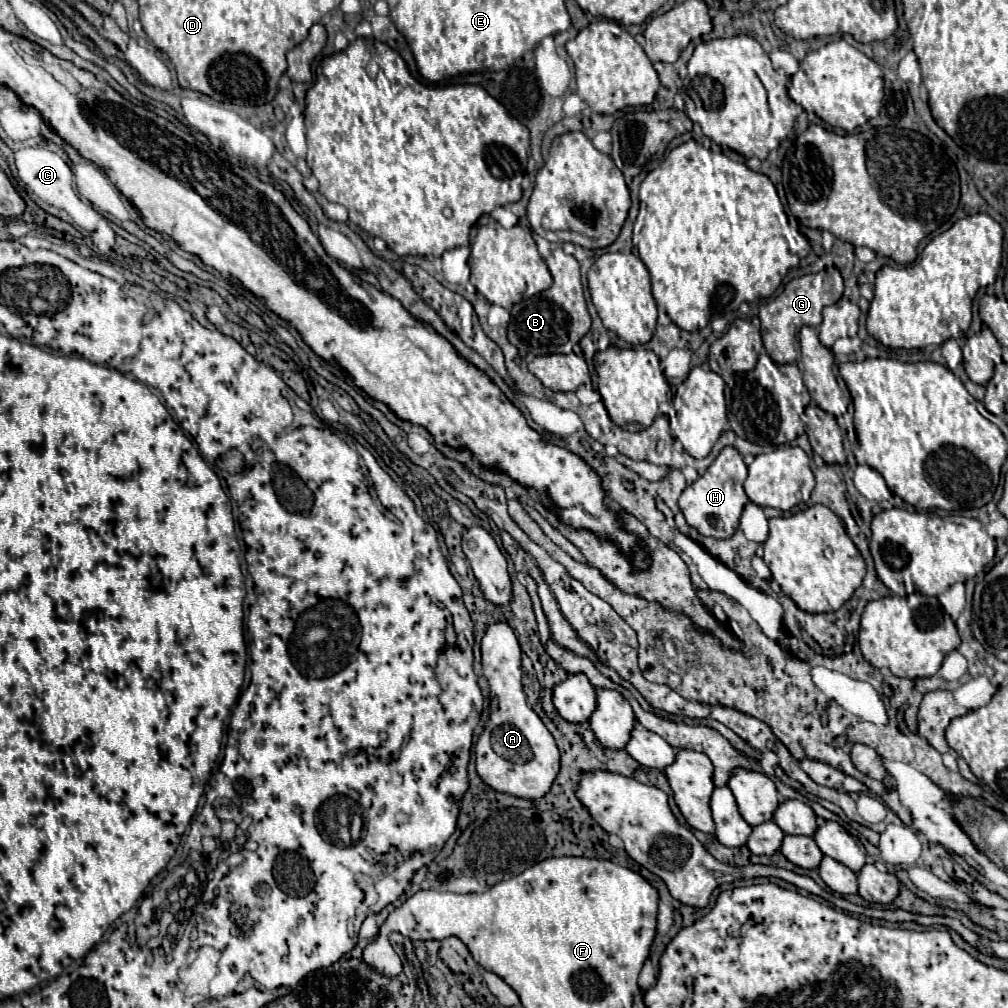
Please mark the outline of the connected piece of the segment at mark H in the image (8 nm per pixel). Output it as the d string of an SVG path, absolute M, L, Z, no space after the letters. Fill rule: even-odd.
M724 447L720 455L712 461L712 465L706 469L706 473L682 491L678 499L678 507L684 513L686 521L706 537L714 537L714 539L732 537L734 531L738 529L738 521L744 511L744 505L748 503L748 497L742 487L746 475L748 469L742 461L742 455L734 447Z

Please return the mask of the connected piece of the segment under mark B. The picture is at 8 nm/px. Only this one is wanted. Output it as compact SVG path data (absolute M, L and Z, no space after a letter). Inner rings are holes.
M554 249L548 259L546 265L552 273L552 287L542 291L540 295L534 295L530 299L524 299L520 303L516 303L510 309L512 321L508 325L508 339L510 343L520 351L522 357L526 357L528 353L532 355L552 355L552 353L572 353L572 347L590 331L590 315L586 309L586 301L584 301L584 291L582 291L582 283L580 283L580 265L572 255L566 255L562 249Z

